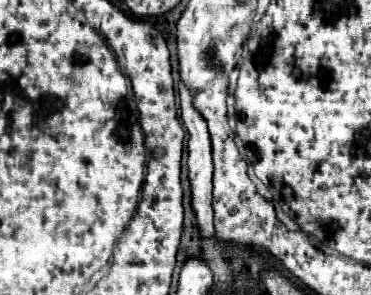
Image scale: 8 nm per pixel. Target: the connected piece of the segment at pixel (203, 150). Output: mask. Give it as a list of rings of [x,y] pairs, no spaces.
[[[180,82],[178,86],[178,96],[180,96],[180,110],[182,110],[182,122],[190,134],[188,140],[188,180],[190,180],[190,190],[192,190],[192,210],[196,218],[196,228],[200,232],[200,238],[210,240],[214,236],[214,224],[212,224],[212,146],[210,146],[210,134],[206,120],[202,114],[194,108],[192,94],[190,90]]]

